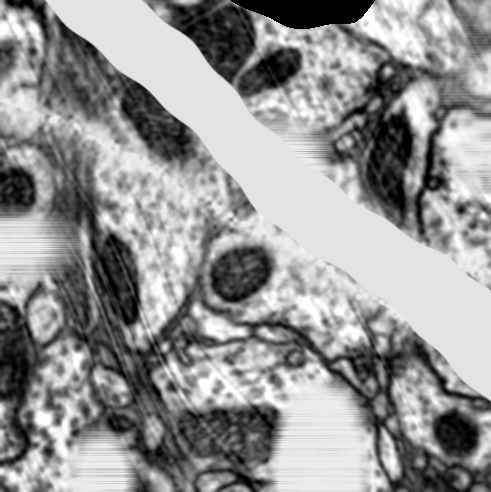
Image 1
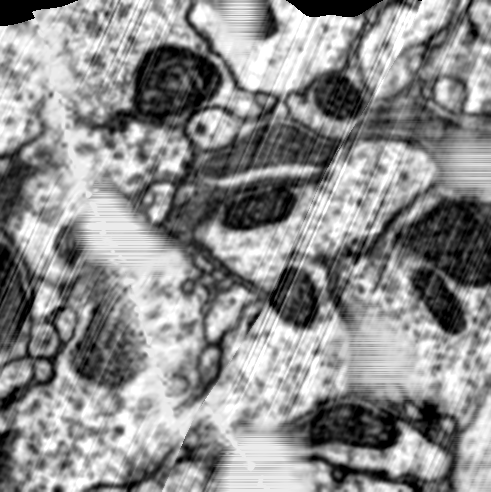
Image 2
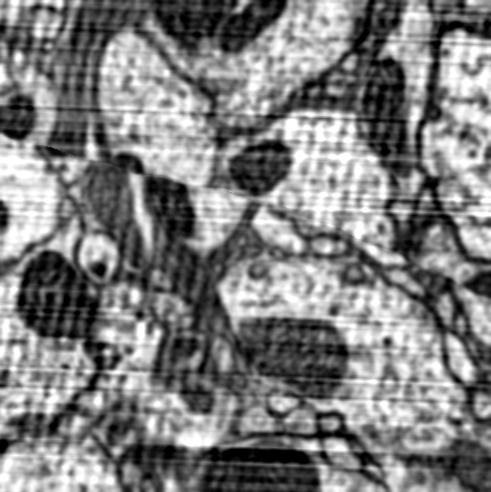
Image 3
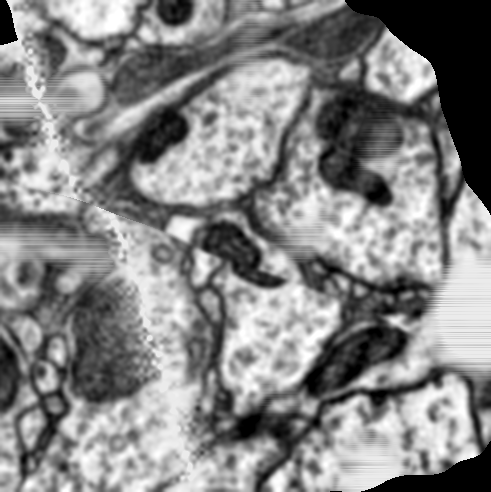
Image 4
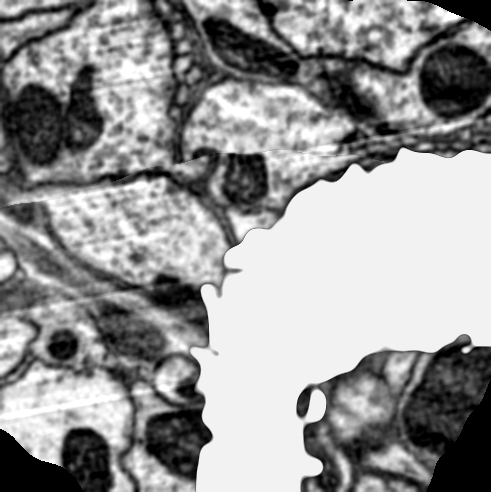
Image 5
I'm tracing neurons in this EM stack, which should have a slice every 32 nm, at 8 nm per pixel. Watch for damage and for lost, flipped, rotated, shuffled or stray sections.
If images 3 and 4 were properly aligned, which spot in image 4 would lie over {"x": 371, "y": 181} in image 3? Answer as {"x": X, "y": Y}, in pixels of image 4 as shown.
{"x": 291, "y": 368}

